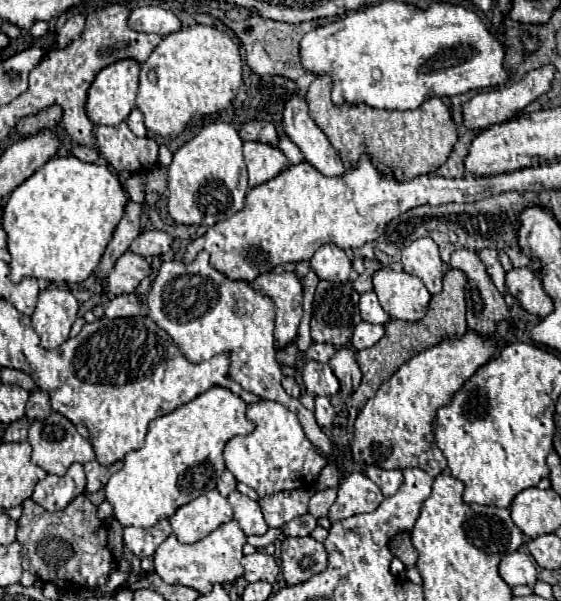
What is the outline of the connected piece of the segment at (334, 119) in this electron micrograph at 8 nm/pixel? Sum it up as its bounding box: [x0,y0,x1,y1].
[305,75,457,179]

